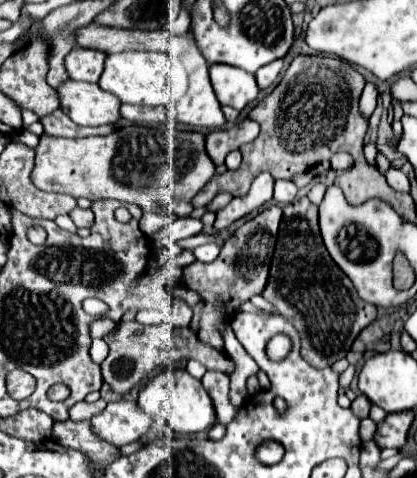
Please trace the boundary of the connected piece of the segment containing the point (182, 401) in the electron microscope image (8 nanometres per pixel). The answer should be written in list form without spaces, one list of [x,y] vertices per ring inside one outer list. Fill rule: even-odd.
[[[167,368],[161,374],[157,374],[139,394],[137,400],[139,408],[149,416],[163,416],[171,430],[177,434],[197,434],[203,430],[209,430],[217,422],[215,406],[211,396],[205,392],[201,380],[195,380],[187,370],[181,368]]]

